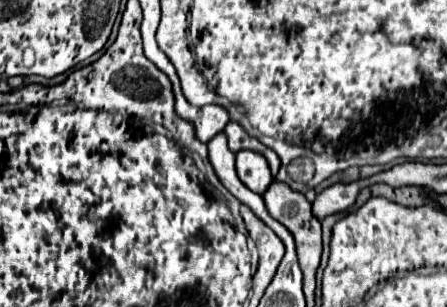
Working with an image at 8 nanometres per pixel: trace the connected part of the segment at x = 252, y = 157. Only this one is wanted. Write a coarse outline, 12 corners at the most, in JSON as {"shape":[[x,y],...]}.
{"shape":[[237,153],[237,175],[255,193],[273,181],[265,157]]}

